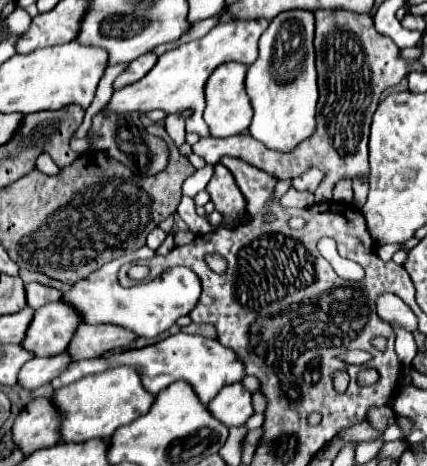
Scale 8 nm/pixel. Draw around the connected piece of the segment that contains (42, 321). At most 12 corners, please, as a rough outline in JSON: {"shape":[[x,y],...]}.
{"shape":[[64,299],[36,311],[22,345],[38,357],[68,349],[82,317]]}

